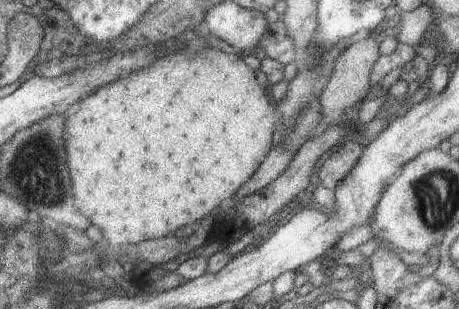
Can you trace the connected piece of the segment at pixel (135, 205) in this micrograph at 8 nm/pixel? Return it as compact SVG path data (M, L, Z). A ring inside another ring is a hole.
M213 46L194 56L177 51L171 56L157 60L147 69L131 72L126 78L89 94L66 114L64 146L75 208L102 230L104 241L119 246L119 249L145 240L177 234L185 225L201 221L223 203L228 202L237 189L257 171L271 151L276 122L274 102L268 92L259 86L254 70L245 64L243 56L226 53Z

